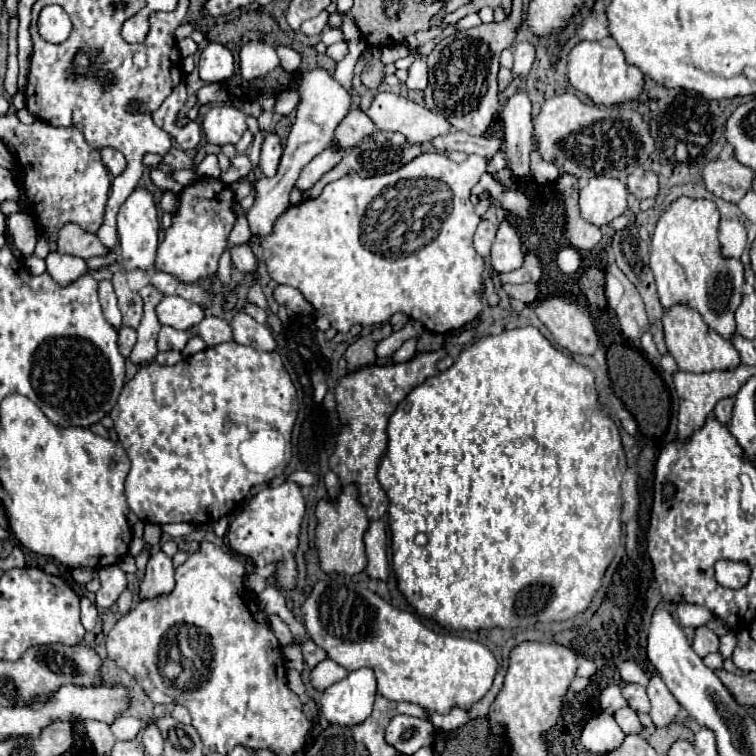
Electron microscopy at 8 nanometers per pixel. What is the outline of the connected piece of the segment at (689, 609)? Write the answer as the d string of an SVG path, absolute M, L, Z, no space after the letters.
M678 603L674 615L682 627L694 627L694 629L706 625L714 617L706 607L690 605L690 603Z

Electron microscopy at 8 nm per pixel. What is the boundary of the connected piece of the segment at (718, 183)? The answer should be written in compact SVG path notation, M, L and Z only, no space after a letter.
M730 157L726 161L718 159L706 165L706 169L702 171L702 179L712 195L728 203L738 203L748 193L754 179L754 171Z

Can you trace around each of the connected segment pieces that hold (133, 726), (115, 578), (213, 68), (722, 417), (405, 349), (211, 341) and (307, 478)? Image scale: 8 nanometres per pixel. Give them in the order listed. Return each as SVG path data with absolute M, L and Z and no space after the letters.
M118 717L110 727L118 741L130 741L134 735L138 735L138 731L144 727L144 723L136 717Z
M110 565L106 569L100 569L100 591L96 593L96 605L102 609L108 609L116 603L118 595L126 589L126 575L118 565Z
M208 43L204 47L204 51L200 53L198 71L200 71L200 79L204 83L226 81L236 73L234 55L220 43Z
M722 399L716 409L714 409L714 417L722 423L722 425L728 425L730 417L732 417L732 407L734 407L734 399Z
M408 339L400 345L398 351L394 351L394 363L402 363L408 361L412 355L416 353L416 339Z
M204 317L192 331L200 335L206 341L206 345L218 345L218 343L232 341L232 327L228 321L220 317Z
M302 470L291 473L287 481L295 482L300 486L312 486L316 480L311 472Z

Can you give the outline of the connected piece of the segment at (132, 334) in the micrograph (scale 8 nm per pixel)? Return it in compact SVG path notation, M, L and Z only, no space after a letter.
M122 327L118 333L118 345L120 345L120 353L124 357L128 357L132 353L134 343L136 343L136 331L132 327Z

